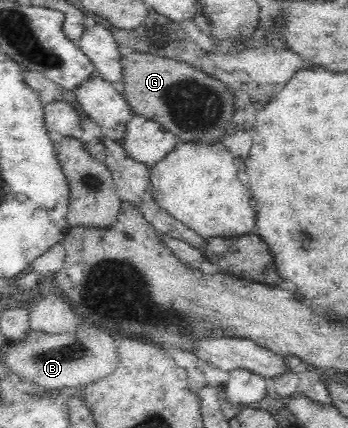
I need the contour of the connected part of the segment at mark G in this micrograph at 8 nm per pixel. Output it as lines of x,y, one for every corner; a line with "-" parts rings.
135,51
121,55
121,79
117,90
133,114
156,120
172,131
179,142
213,143
227,134
234,115
234,95
227,86
187,62

